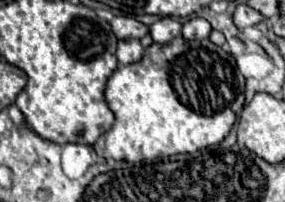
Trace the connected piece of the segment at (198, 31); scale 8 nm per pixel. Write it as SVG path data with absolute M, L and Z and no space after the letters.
M193 16L191 20L187 20L183 24L183 38L187 38L187 40L203 40L203 38L209 38L211 30L213 28L205 18Z

